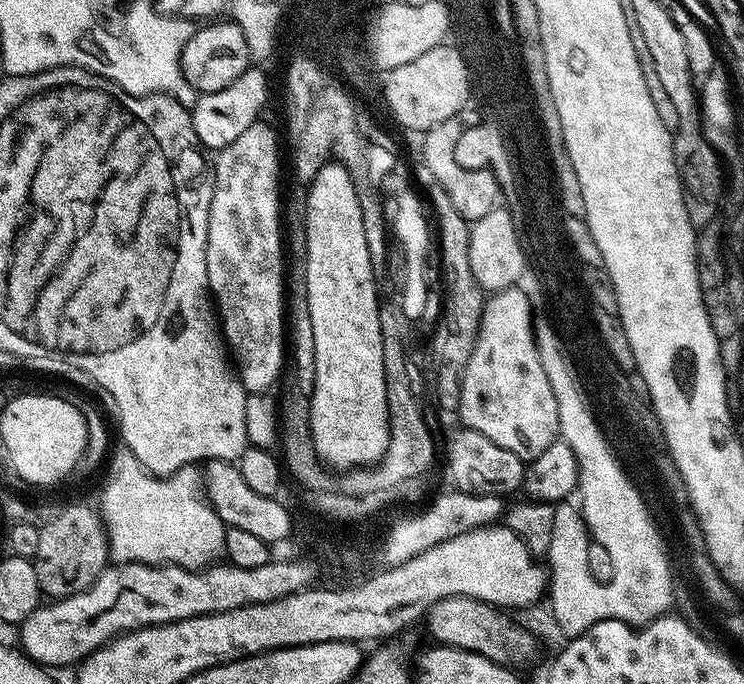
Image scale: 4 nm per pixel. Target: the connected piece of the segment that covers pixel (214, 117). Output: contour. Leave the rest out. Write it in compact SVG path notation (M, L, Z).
M250 66L228 87L216 92L201 93L190 111L192 125L198 134L201 145L212 152L232 143L243 131L248 130L252 124L257 123L257 116L266 104L268 98L268 78L260 66Z

